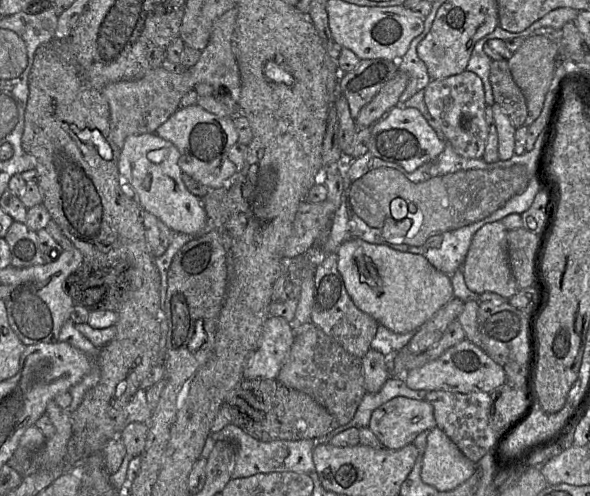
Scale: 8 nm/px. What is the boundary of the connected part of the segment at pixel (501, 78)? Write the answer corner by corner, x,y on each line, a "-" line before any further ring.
492,61
489,79
495,103
503,109
515,128
524,126
528,113
527,103
512,77
508,61

